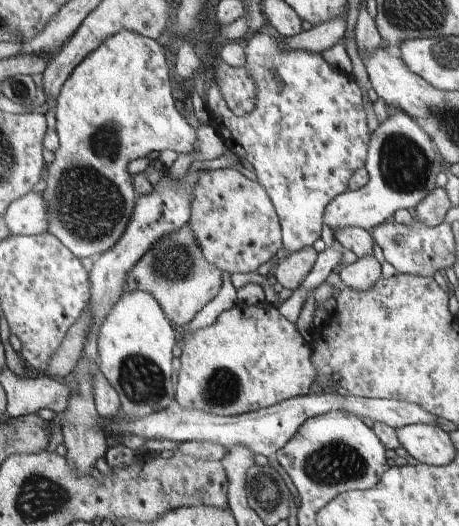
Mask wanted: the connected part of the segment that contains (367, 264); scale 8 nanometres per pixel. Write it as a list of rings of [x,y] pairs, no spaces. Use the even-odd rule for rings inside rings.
[[[366,255],[357,258],[351,265],[342,265],[340,278],[351,289],[365,291],[372,288],[381,278],[380,265],[372,255]]]

